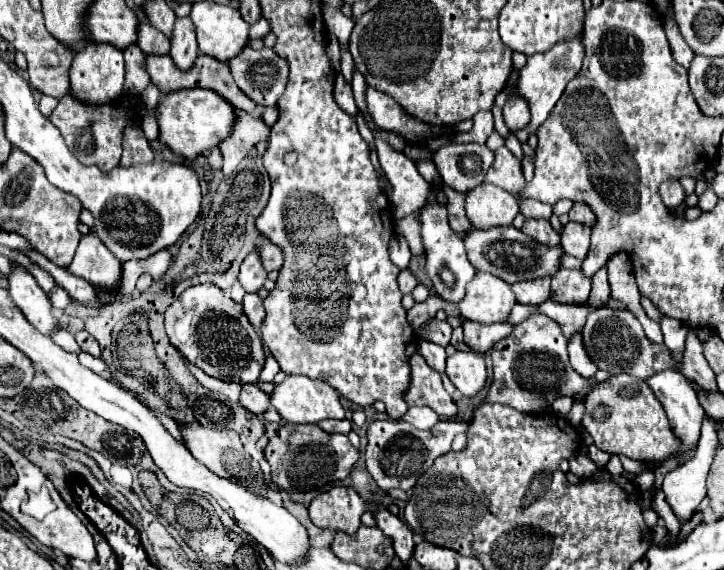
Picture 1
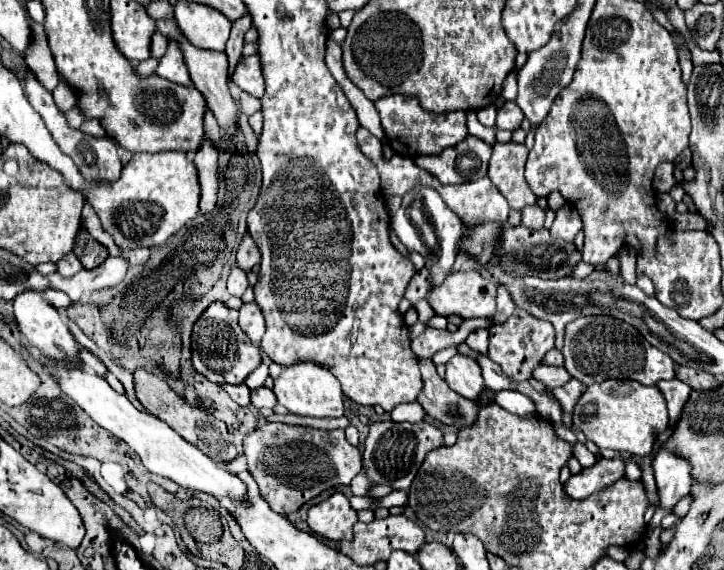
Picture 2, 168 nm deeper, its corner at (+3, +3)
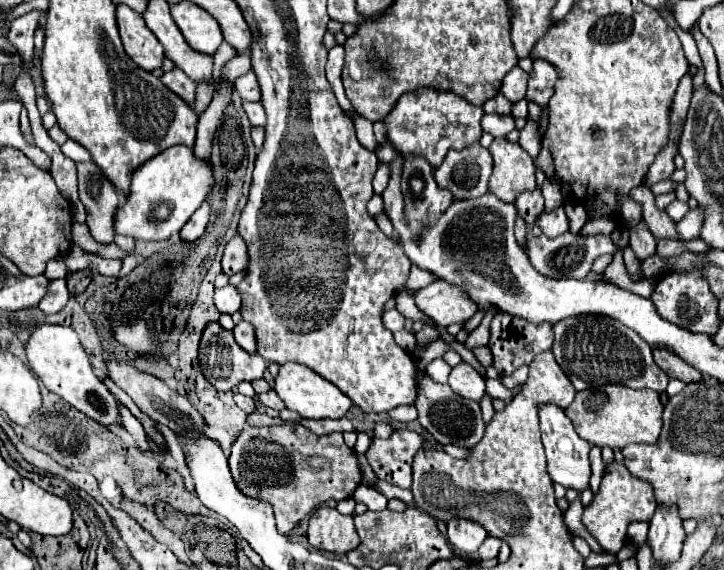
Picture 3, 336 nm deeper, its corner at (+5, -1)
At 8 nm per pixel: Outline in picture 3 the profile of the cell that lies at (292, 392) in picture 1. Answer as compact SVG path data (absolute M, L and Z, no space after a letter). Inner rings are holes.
M285 363L279 367L279 375L275 377L275 385L273 391L283 399L285 407L289 411L299 413L305 419L341 419L349 407L353 405L333 383L329 383L327 379L323 379L319 373L315 373L313 369L301 365L301 363Z

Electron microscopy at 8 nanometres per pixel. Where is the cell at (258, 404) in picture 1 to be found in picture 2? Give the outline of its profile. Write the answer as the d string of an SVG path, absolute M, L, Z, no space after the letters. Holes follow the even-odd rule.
M259 387L255 391L251 391L251 403L255 407L261 407L261 409L273 409L275 403L277 403L277 397L271 389L267 387Z

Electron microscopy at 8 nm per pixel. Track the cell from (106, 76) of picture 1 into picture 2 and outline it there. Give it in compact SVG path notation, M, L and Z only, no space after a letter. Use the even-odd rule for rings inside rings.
M61 81L61 83L55 87L55 91L53 91L53 99L55 99L57 109L59 109L61 113L65 113L65 111L69 111L69 109L75 107L75 103L77 103L77 93L75 93L73 87L69 87L65 81Z

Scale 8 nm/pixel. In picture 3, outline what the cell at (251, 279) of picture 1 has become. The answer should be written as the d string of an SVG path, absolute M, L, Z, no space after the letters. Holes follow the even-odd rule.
M227 285L221 289L215 289L215 305L221 313L235 313L241 309L241 297L237 287Z

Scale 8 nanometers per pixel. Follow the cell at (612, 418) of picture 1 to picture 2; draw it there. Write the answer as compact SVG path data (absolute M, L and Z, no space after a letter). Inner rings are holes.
M607 379L603 383L593 383L583 389L573 409L573 427L583 431L585 437L599 449L613 449L643 457L653 451L659 435L669 429L665 397L655 385L647 387L637 381Z

